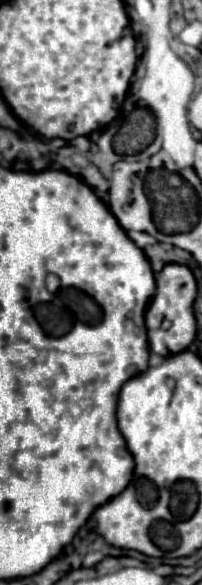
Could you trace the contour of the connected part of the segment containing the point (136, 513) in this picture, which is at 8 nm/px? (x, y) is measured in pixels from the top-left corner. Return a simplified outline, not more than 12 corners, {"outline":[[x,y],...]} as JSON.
{"outline":[[133,486],[93,514],[115,548],[161,558]]}

